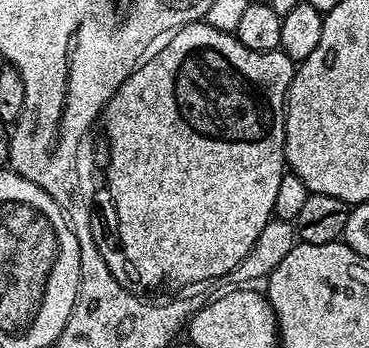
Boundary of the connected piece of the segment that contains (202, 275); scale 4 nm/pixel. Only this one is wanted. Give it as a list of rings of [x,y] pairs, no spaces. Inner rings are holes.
[[[194,23],[185,25],[171,33],[166,38],[163,47],[156,51],[138,69],[135,69],[133,75],[129,75],[129,79],[125,79],[125,83],[121,83],[121,87],[117,87],[113,99],[109,99],[109,103],[105,106],[101,114],[101,126],[103,125],[103,133],[107,136],[107,174],[105,174],[105,180],[114,187],[115,201],[119,201],[119,221],[123,221],[123,245],[127,245],[127,253],[131,253],[131,261],[135,261],[135,265],[139,265],[139,269],[146,277],[183,277],[183,282],[188,287],[194,287],[198,281],[211,281],[214,277],[220,277],[220,279],[226,278],[227,273],[233,271],[233,267],[237,267],[237,263],[241,263],[241,259],[245,259],[245,255],[249,255],[249,251],[257,243],[257,235],[261,235],[265,223],[269,223],[273,219],[275,211],[273,202],[277,200],[277,187],[281,184],[281,179],[285,172],[285,158],[283,155],[283,148],[285,147],[285,123],[283,122],[283,118],[287,107],[287,88],[291,86],[295,67],[296,62],[290,61],[279,49],[274,49],[268,53],[249,51],[249,47],[242,45],[236,39],[234,33],[217,31],[212,25],[206,23]]]

